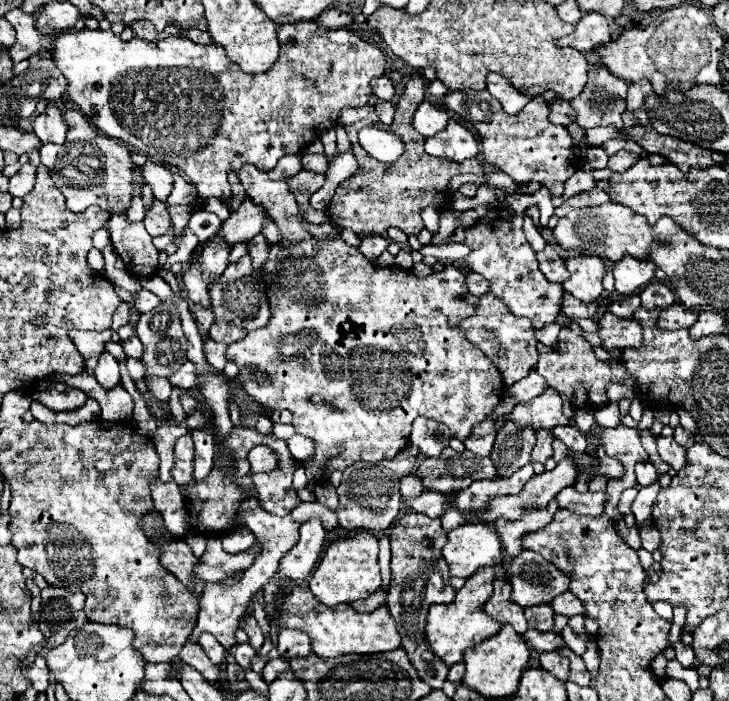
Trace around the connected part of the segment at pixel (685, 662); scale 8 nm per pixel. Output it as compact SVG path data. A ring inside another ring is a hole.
M681 641L677 642L674 646L675 658L684 667L691 668L696 658L692 645L685 645Z

